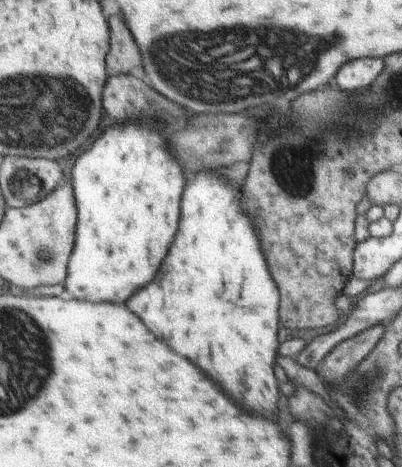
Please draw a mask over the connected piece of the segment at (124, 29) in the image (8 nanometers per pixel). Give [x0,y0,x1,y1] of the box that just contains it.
[107,16,144,76]

